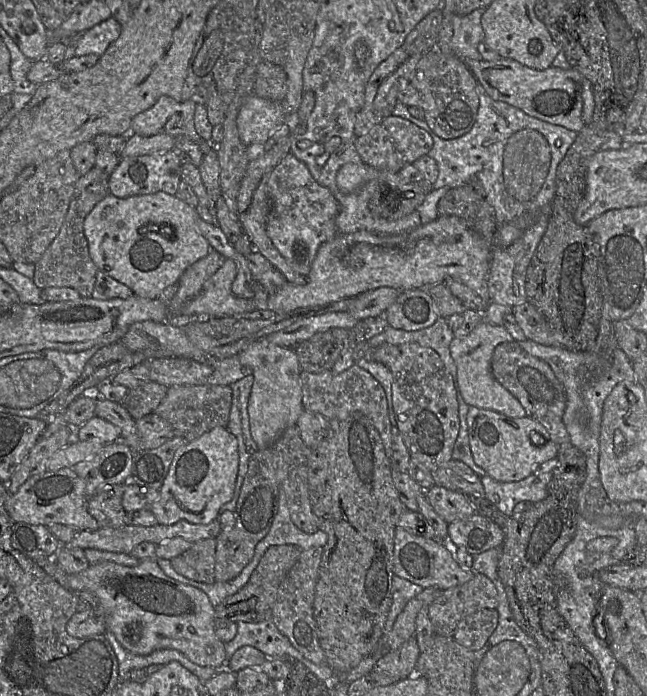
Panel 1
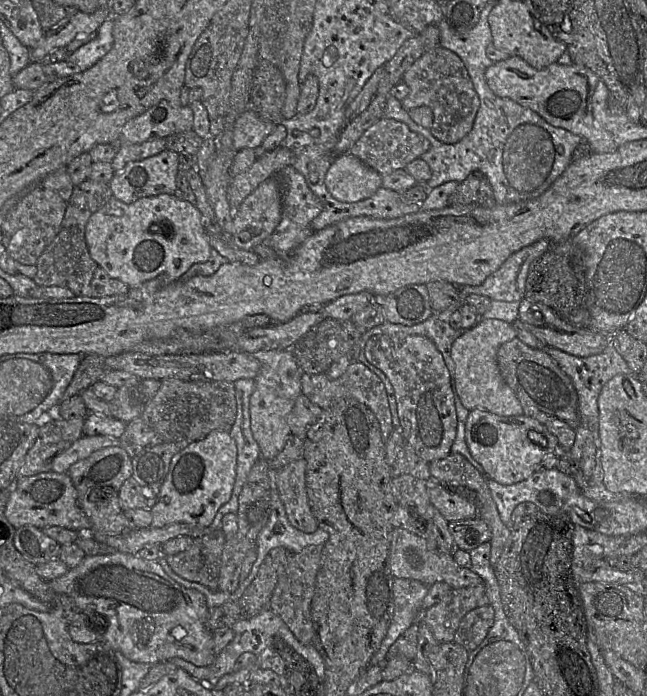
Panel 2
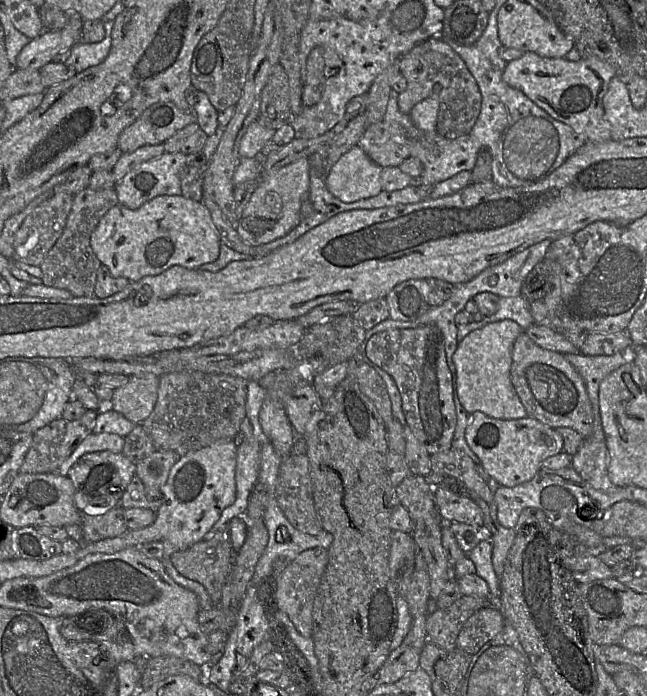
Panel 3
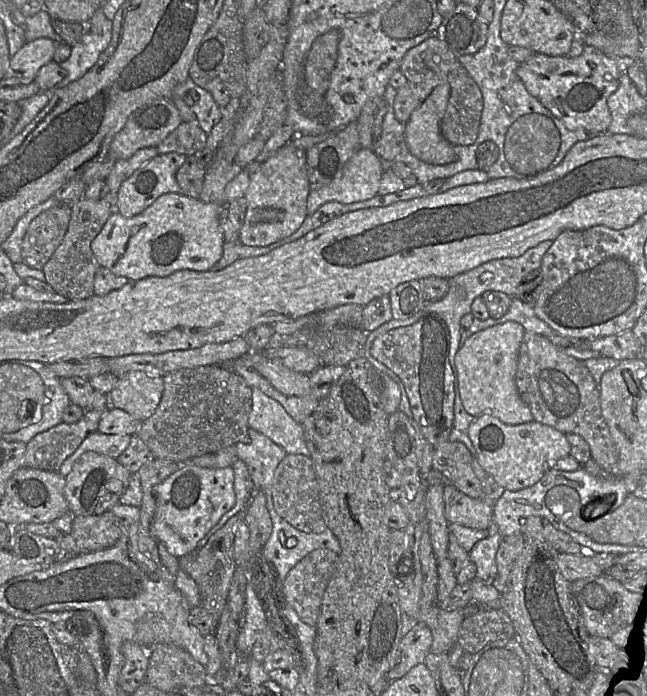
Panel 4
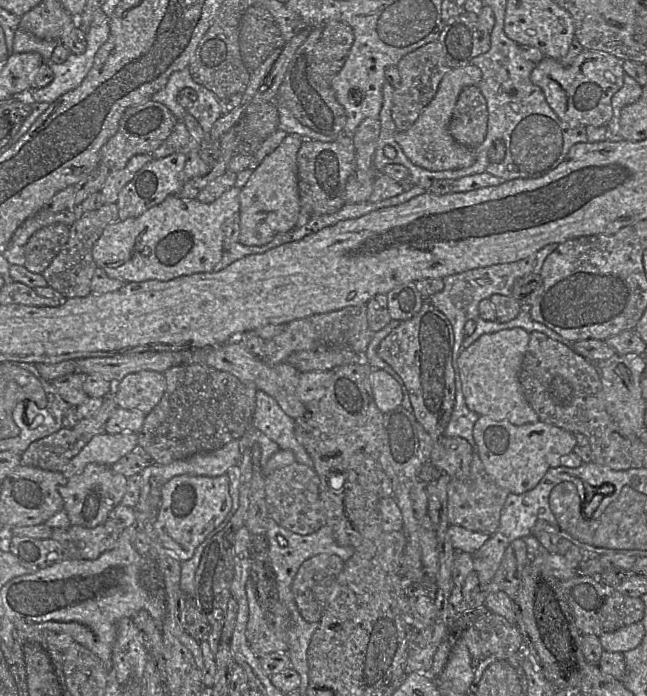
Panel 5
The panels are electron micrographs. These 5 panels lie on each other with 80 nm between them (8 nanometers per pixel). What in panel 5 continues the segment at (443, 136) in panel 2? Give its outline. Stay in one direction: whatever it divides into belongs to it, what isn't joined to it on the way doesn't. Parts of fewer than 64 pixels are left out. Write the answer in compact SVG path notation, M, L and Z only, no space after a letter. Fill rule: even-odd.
M429 42L406 54L397 64L400 85L394 89L391 116L398 132L408 129L423 108L433 99L444 75L451 69L446 64L440 43ZM478 86L462 90L448 129L454 140L465 147L474 148L483 141L487 130L487 105Z

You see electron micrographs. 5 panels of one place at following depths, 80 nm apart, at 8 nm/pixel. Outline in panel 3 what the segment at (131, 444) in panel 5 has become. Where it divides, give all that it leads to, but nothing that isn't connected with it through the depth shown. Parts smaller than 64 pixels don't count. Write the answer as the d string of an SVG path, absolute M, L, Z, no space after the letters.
M99 433L88 435L72 452L72 454L60 465L57 473L68 476L71 467L86 453L97 451L110 451L122 453L124 437L112 433Z

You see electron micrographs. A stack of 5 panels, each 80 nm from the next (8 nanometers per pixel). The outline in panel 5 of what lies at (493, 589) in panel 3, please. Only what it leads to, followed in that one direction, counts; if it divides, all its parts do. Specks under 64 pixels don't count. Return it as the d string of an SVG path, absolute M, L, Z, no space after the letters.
M497 531L473 554L473 570L480 585L488 583L493 578L510 542L505 535Z

